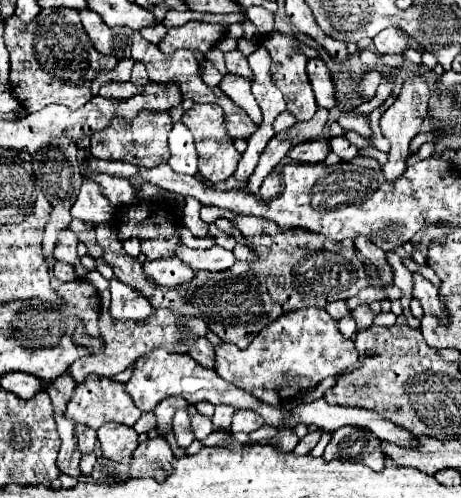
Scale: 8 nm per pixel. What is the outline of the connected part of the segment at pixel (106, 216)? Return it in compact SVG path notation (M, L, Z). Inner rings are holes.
M84 179L78 199L72 205L72 217L92 225L106 223L112 219L112 203L94 179Z

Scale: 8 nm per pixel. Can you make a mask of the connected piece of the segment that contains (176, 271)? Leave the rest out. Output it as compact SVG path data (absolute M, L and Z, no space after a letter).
M178 257L146 261L142 267L144 267L146 277L150 277L154 283L160 283L164 287L174 287L194 277L194 271L188 265L182 265Z

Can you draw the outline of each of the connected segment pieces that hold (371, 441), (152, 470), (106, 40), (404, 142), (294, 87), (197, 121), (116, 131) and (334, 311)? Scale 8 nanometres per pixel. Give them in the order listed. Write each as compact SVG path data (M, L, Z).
M358 427L336 429L332 435L332 441L324 451L326 461L356 459L358 455L364 455L366 465L370 465L370 469L374 471L380 471L384 467L384 455L378 447L378 439L366 429L358 429Z
M158 435L138 445L130 465L130 477L154 477L162 481L162 477L170 473L172 461L174 453L170 449L170 443L162 435Z
M82 9L80 21L82 21L92 45L100 53L114 55L116 59L130 57L130 33L120 33L120 29L112 31L108 25L102 23L98 13L92 9Z
M412 73L412 75L408 75L406 81L402 83L402 91L400 91L400 95L396 97L394 105L390 105L390 107L382 113L382 117L380 117L380 129L382 129L384 137L390 141L390 153L388 153L390 159L388 159L388 163L382 167L386 181L396 181L396 179L406 171L406 167L408 167L408 165L406 165L406 159L408 159L408 153L410 153L408 145L410 145L410 141L418 135L418 129L420 129L420 125L422 125L422 121L424 121L424 117L426 117L426 113L428 113L428 99L430 99L430 89L428 89L428 83L426 83L424 75Z
M270 33L262 37L262 47L268 49L268 53L272 55L272 77L274 83L280 87L280 91L284 93L286 105L288 105L288 113L292 113L298 121L308 121L314 117L318 105L306 75L306 55L302 55L300 51L296 51L294 47L294 35L282 35L282 33Z
M196 103L192 109L188 109L182 115L182 123L192 131L192 137L194 137L194 143L196 143L200 173L212 183L226 181L236 171L236 165L240 161L240 153L234 149L232 139L226 135L224 127L222 127L222 121L224 121L222 115L224 113L222 113L220 105L212 105L212 103L206 103L206 105Z
M141 111L132 123L126 123L124 119L112 119L110 127L96 133L90 141L90 153L100 159L122 159L132 165L142 167L156 167L168 161L168 133L172 129L172 121L168 111L166 113L152 113L152 111Z
M334 301L334 303L326 305L326 311L330 313L330 317L334 317L334 319L342 319L344 315L348 315L350 309L344 305L344 301Z

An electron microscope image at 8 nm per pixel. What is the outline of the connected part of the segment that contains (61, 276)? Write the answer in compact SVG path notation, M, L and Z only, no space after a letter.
M56 261L54 267L52 267L52 271L54 271L54 277L58 281L74 281L74 279L78 279L74 267L70 263L64 263L64 261Z

